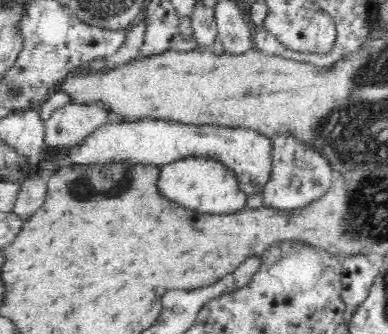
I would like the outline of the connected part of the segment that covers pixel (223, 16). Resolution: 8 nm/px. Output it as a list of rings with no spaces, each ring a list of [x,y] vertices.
[[[223,1],[218,3],[214,10],[218,31],[217,40],[222,43],[223,52],[240,55],[252,49],[254,46],[252,32],[243,20],[243,12],[236,2]]]

